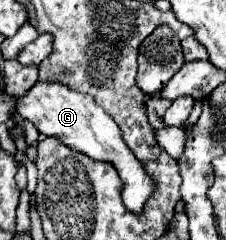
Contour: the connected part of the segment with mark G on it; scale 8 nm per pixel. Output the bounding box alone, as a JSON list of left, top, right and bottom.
[17,82,155,214]

